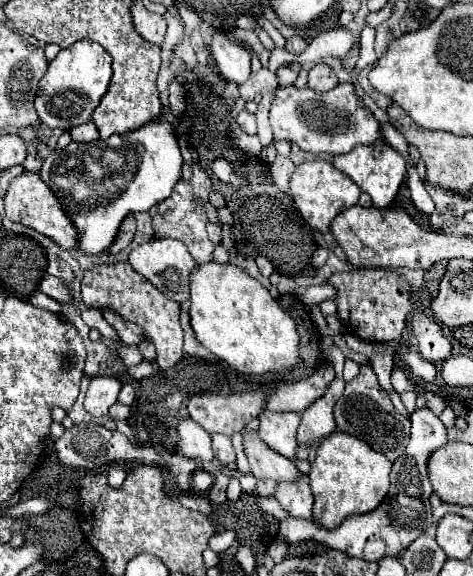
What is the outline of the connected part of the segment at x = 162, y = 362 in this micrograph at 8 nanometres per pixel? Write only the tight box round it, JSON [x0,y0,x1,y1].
[81,263,183,369]

